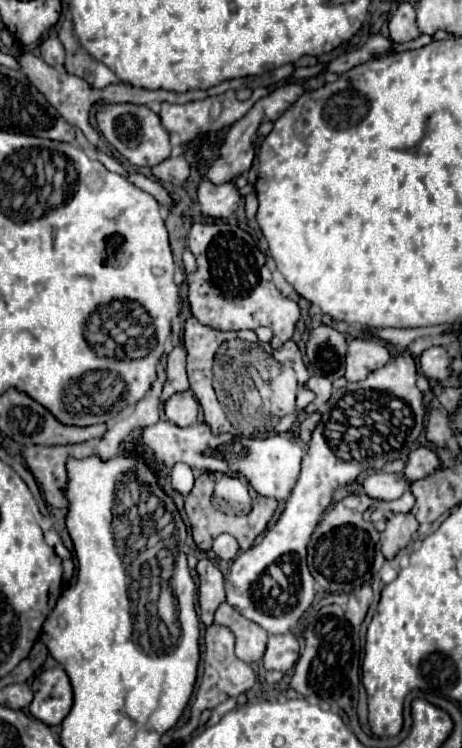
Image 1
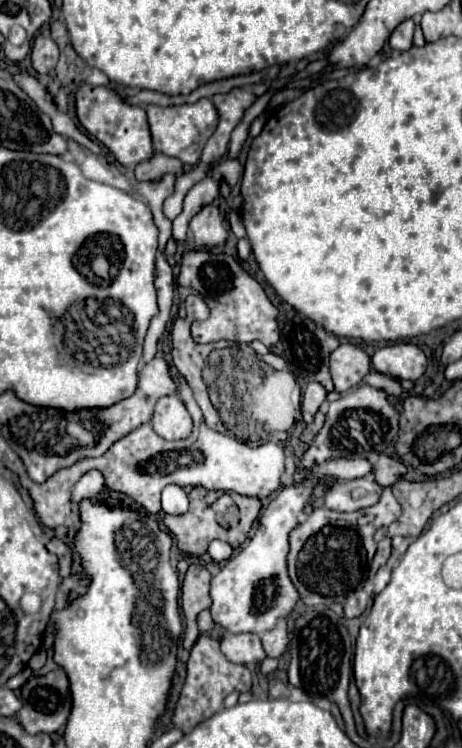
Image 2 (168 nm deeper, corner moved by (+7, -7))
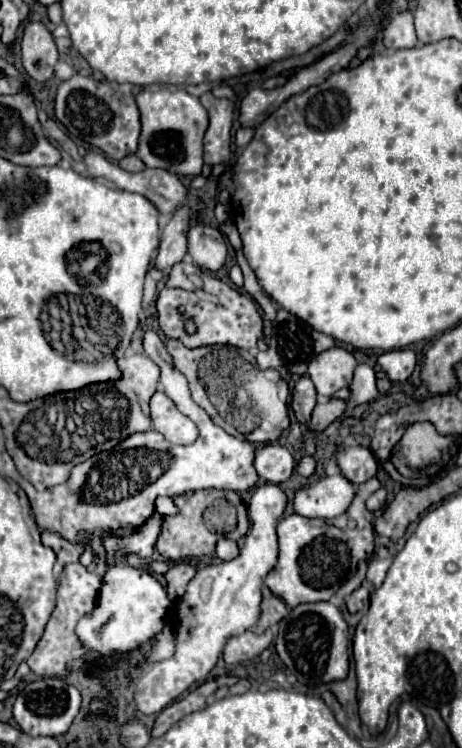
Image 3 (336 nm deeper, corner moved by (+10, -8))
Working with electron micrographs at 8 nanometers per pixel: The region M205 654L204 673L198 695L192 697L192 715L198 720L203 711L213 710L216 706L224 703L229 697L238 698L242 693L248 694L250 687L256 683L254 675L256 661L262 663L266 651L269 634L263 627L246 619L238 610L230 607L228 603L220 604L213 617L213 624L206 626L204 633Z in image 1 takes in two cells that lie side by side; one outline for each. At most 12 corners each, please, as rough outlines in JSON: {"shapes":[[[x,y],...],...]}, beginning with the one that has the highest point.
{"shapes":[[[228,603],[220,604],[213,624],[235,638],[235,655],[262,663],[269,634]],[[226,626],[204,633],[204,673],[192,715],[248,694],[254,665]]]}

